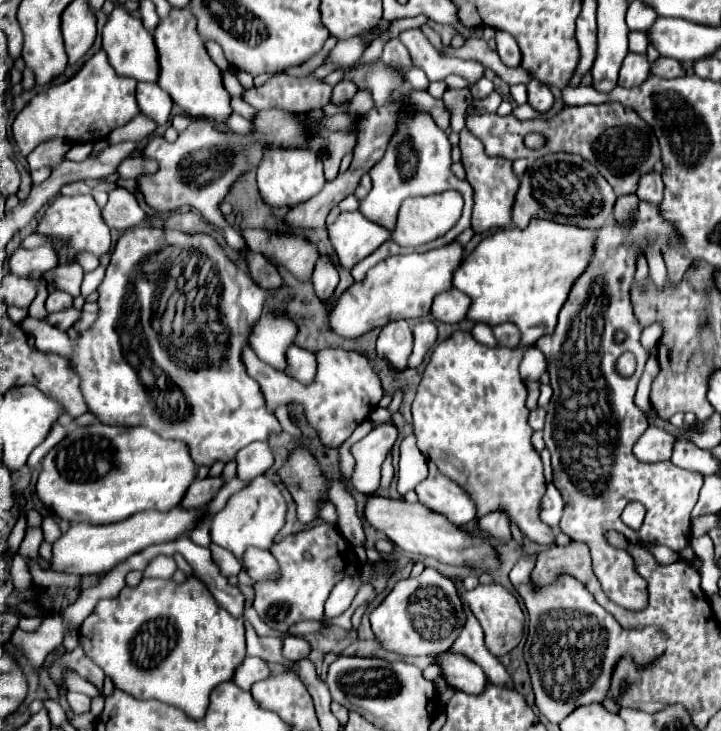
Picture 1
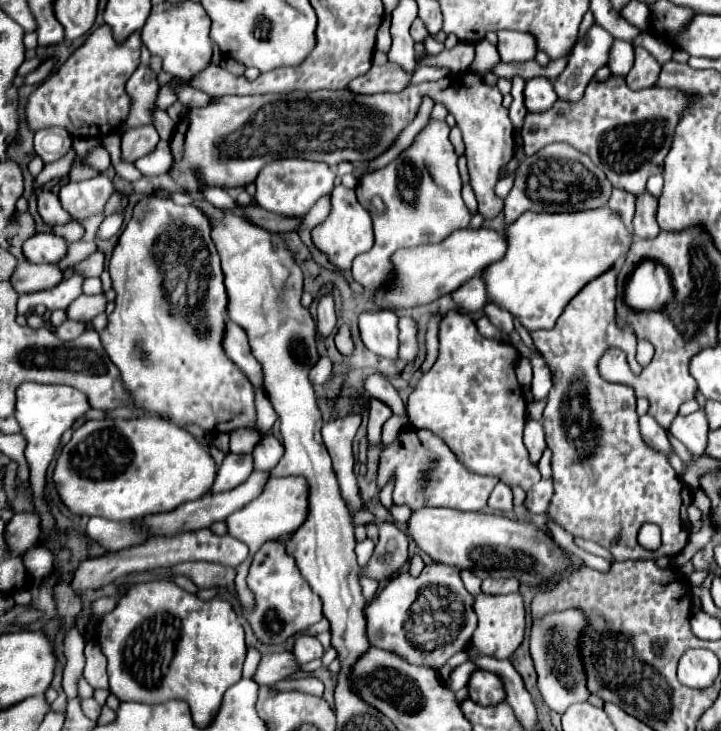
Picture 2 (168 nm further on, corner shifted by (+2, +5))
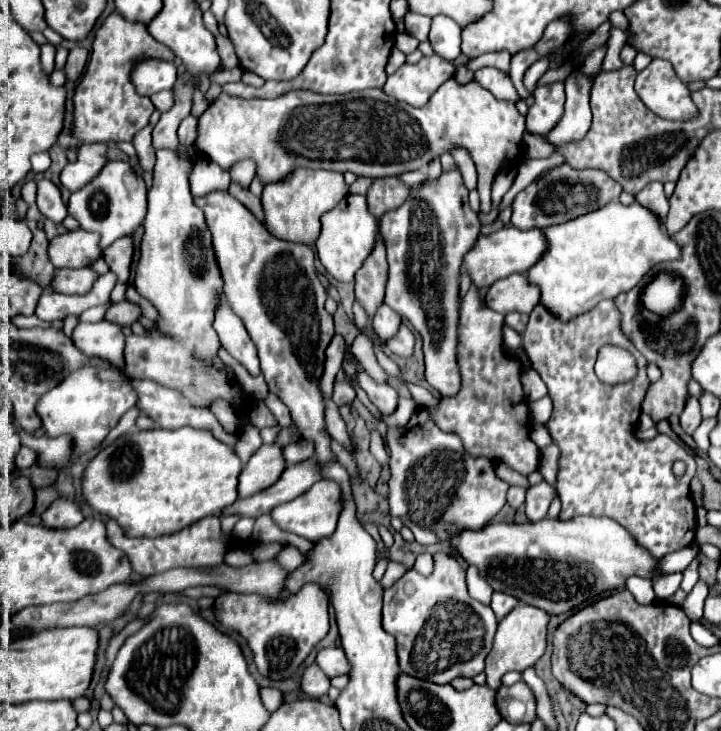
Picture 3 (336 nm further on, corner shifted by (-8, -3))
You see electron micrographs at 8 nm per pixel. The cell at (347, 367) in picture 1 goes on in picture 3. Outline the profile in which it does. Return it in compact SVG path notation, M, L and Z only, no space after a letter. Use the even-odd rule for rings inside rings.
M222 298L222 302L216 308L216 320L214 320L214 330L220 338L220 344L252 374L258 376L260 374L260 364L258 364L258 356L256 356L256 346L252 342L252 338L248 336L242 320L232 312L232 308L228 308L226 300Z

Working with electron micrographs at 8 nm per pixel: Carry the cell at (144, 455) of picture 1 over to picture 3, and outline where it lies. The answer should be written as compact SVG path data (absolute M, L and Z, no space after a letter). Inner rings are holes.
M180 428L180 430L144 430L126 438L114 440L110 446L100 450L100 454L88 464L84 472L84 496L86 502L114 518L128 536L136 538L158 538L162 534L174 534L188 524L194 524L206 516L222 514L226 506L238 500L238 474L242 472L242 462L234 448L222 444L212 436L212 430Z

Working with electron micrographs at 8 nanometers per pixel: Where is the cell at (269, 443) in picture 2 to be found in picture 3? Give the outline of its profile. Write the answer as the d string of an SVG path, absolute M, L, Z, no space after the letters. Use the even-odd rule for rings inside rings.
M298 440L294 444L288 444L284 446L284 458L288 464L298 464L306 458L312 458L314 456L314 444L310 440Z

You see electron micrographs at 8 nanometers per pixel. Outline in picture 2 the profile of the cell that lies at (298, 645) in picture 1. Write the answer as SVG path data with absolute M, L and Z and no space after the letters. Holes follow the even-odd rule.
M298 636L298 638L294 640L292 654L296 656L296 660L298 660L300 664L304 664L304 662L310 662L310 660L314 660L314 658L322 658L324 648L322 648L322 644L320 644L314 636Z

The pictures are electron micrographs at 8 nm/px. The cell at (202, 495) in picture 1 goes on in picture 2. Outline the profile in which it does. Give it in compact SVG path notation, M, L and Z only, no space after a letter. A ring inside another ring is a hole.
M232 452L226 454L222 466L216 472L216 478L214 478L210 492L218 494L218 492L226 492L226 490L236 488L238 484L242 484L252 474L252 470L254 470L252 458L248 454L242 454L242 456L236 456Z

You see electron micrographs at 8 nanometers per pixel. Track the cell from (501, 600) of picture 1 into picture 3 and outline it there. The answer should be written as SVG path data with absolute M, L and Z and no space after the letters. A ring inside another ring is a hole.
M518 604L500 624L494 636L494 646L492 652L486 658L486 684L494 690L500 688L500 680L506 672L516 670L516 672L524 672L524 668L534 666L536 660L540 660L540 656L546 652L546 632L548 632L548 622L550 622L550 614L536 608L536 606L528 606L528 604Z

